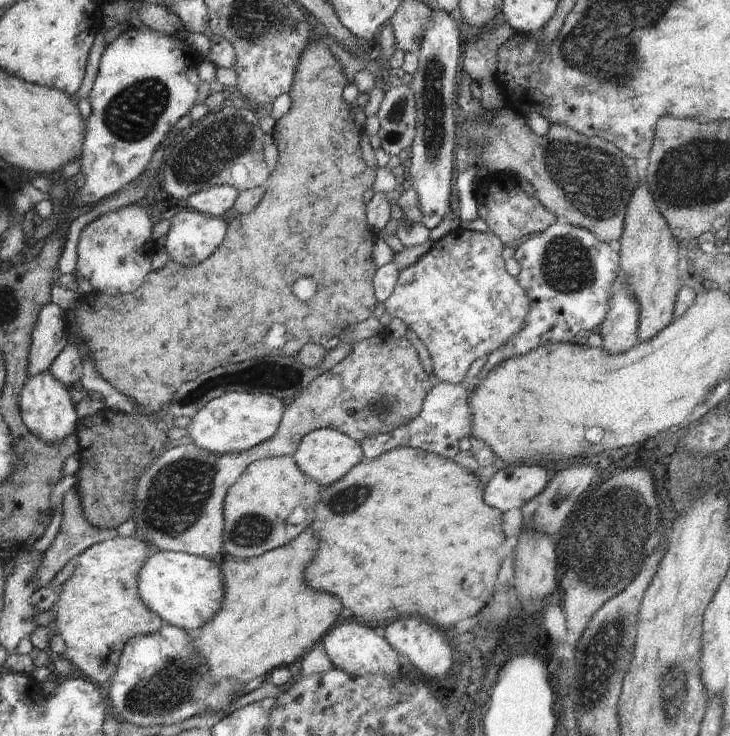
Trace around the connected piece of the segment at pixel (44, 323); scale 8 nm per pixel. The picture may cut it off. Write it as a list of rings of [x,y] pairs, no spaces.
[[[52,302],[37,314],[31,332],[27,378],[48,371],[60,351],[70,342],[65,335],[64,310]]]

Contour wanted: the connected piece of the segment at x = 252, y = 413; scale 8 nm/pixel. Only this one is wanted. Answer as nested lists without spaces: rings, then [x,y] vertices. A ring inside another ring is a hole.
[[[232,391],[212,399],[192,418],[186,428],[200,448],[221,455],[231,452],[244,452],[257,444],[271,439],[284,416],[286,402],[277,396],[266,393]]]

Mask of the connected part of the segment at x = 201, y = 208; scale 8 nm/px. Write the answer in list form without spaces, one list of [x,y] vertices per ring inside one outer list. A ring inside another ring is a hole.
[[[218,185],[188,197],[187,206],[199,213],[222,218],[234,206],[239,191],[234,185]]]

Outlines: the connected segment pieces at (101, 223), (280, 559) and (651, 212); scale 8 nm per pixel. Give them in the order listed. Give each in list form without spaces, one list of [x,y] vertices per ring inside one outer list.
[[[135,204],[97,216],[82,230],[77,242],[77,271],[96,292],[118,296],[134,292],[151,271],[152,256],[159,244],[152,239],[154,223],[144,208]]]
[[[308,528],[296,540],[288,542],[278,550],[274,549],[248,560],[230,558],[220,566],[225,592],[221,609],[211,621],[193,633],[193,643],[197,653],[209,666],[214,684],[218,686],[222,679],[228,679],[238,686],[262,674],[268,675],[275,668],[289,667],[317,646],[321,638],[341,622],[342,618],[338,618],[342,610],[340,600],[336,600],[336,596],[332,594],[312,590],[304,582],[304,570],[316,556],[316,550],[318,550],[318,538]]]
[[[642,174],[641,177],[626,209],[624,234],[619,238],[621,247],[618,254],[619,277],[634,293],[639,304],[638,338],[639,342],[644,342],[674,321],[675,302],[682,284],[677,267],[681,257],[678,241],[657,209]]]

